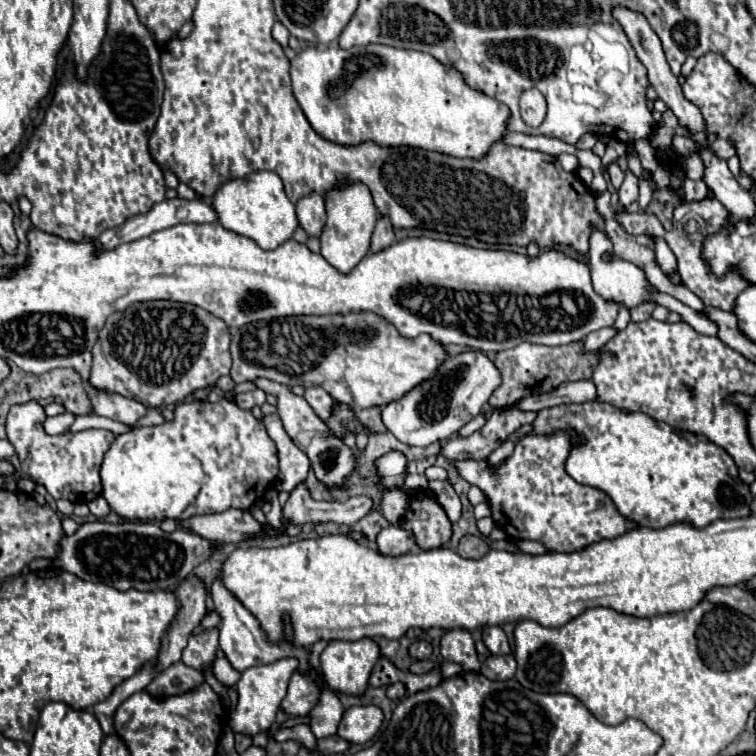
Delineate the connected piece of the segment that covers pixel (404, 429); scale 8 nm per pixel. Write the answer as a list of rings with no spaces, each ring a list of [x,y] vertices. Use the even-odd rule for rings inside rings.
[[[476,350],[460,352],[446,358],[432,378],[416,384],[400,400],[386,404],[382,422],[400,442],[410,446],[428,446],[432,442],[450,438],[474,416],[478,416],[498,384],[498,368],[494,368],[490,358]]]

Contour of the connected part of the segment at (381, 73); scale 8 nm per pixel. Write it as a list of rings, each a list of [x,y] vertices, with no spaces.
[[[368,44],[368,46],[354,46],[354,48],[340,48],[340,46],[328,46],[328,48],[316,48],[316,46],[308,46],[306,50],[302,50],[302,54],[296,54],[294,60],[290,60],[290,78],[292,78],[292,92],[300,104],[300,108],[304,110],[308,122],[312,124],[312,128],[326,140],[332,140],[336,144],[358,144],[358,142],[366,142],[366,140],[374,140],[376,144],[382,146],[412,146],[412,148],[426,148],[426,150],[434,150],[434,152],[446,152],[450,156],[458,156],[458,158],[476,158],[484,156],[490,148],[490,144],[502,140],[504,136],[504,122],[508,116],[508,108],[504,104],[500,104],[494,98],[484,96],[482,92],[474,92],[472,88],[468,88],[468,84],[462,80],[462,76],[458,76],[458,72],[448,70],[442,62],[434,60],[434,56],[424,54],[424,52],[416,52],[416,50],[402,50],[402,48],[392,48],[392,46],[384,46],[384,44]]]

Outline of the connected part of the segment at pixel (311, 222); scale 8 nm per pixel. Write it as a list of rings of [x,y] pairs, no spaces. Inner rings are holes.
[[[310,192],[304,198],[296,202],[296,216],[298,224],[310,234],[310,236],[320,236],[322,224],[326,222],[326,210],[324,210],[324,200],[318,192]]]

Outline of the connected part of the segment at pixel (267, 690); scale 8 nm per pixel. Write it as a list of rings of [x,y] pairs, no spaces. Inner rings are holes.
[[[282,658],[274,664],[254,666],[254,668],[248,668],[246,672],[242,672],[242,678],[236,684],[238,704],[236,704],[232,718],[230,718],[230,728],[234,734],[256,736],[260,732],[266,732],[274,724],[282,696],[286,696],[288,682],[290,682],[290,676],[294,674],[296,666],[298,666],[296,658]]]

